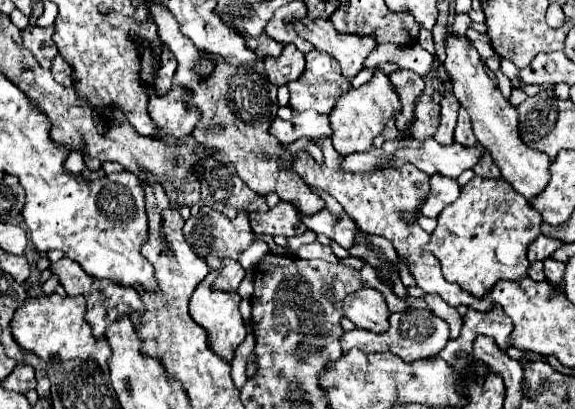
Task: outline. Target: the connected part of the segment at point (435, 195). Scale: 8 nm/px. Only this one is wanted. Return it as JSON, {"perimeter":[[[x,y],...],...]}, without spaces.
{"perimeter":[[[432,175],[430,177],[430,195],[426,203],[422,205],[420,213],[424,217],[438,217],[446,205],[456,201],[460,195],[460,187],[456,179],[442,177],[442,175]]]}

